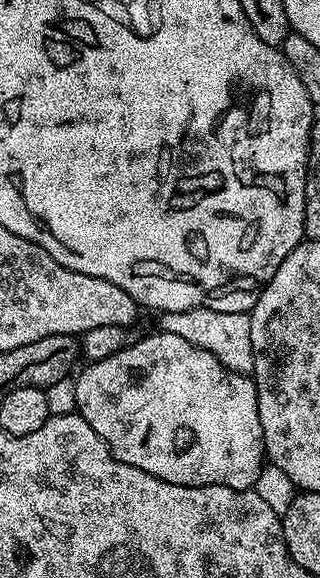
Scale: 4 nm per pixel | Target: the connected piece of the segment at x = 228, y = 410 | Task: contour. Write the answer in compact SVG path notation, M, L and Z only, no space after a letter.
M157 330L156 335L148 335L137 338L126 349L114 353L97 363L88 363L81 375L75 376L76 381L76 411L102 437L102 441L110 449L110 453L118 461L126 465L134 465L134 469L142 469L142 473L150 473L150 477L158 477L162 481L170 481L174 485L186 485L187 487L209 487L210 485L222 485L235 491L246 491L255 488L258 481L258 473L266 466L264 453L264 438L262 437L262 421L258 417L258 397L256 396L256 380L239 375L233 371L227 371L214 357L214 353L206 353L206 349L198 349L198 345L190 345L169 331Z

